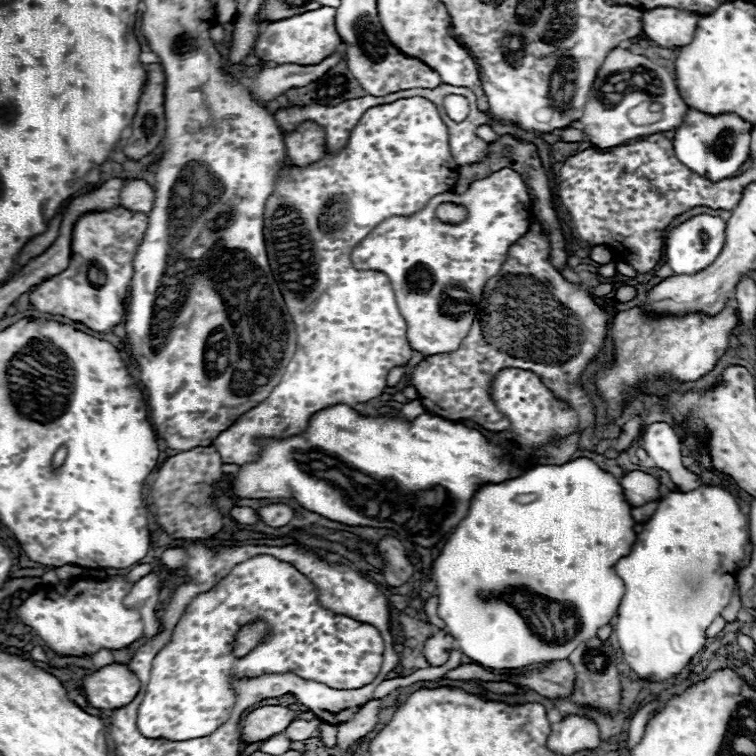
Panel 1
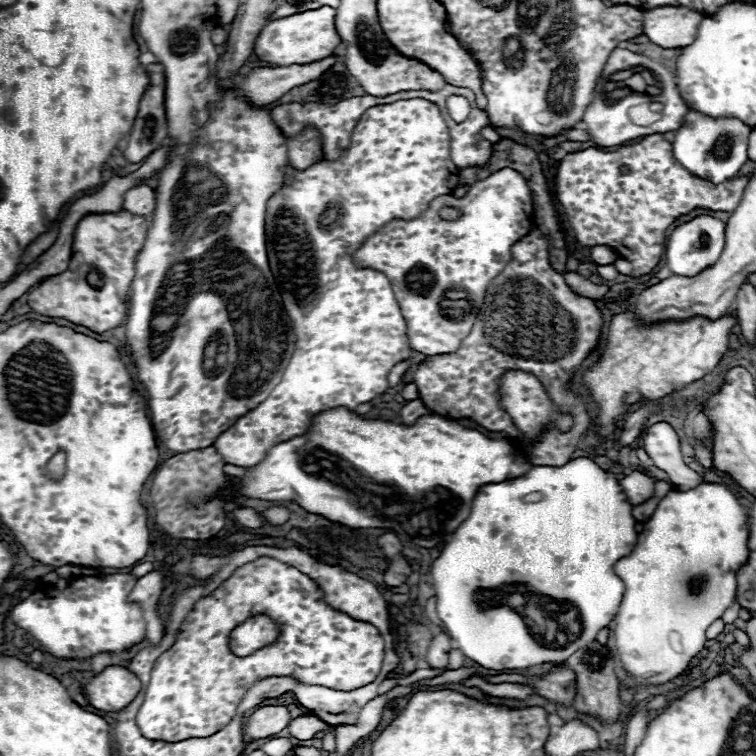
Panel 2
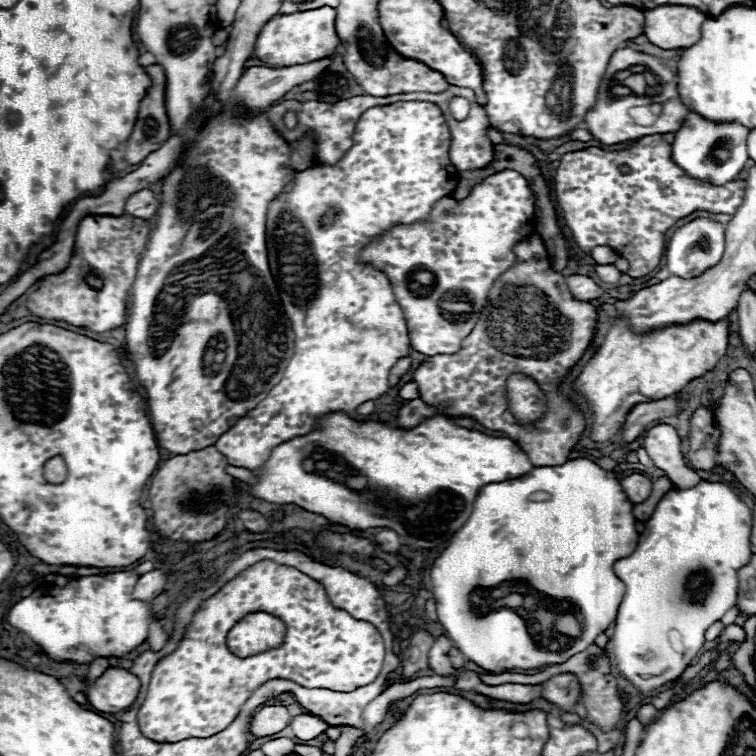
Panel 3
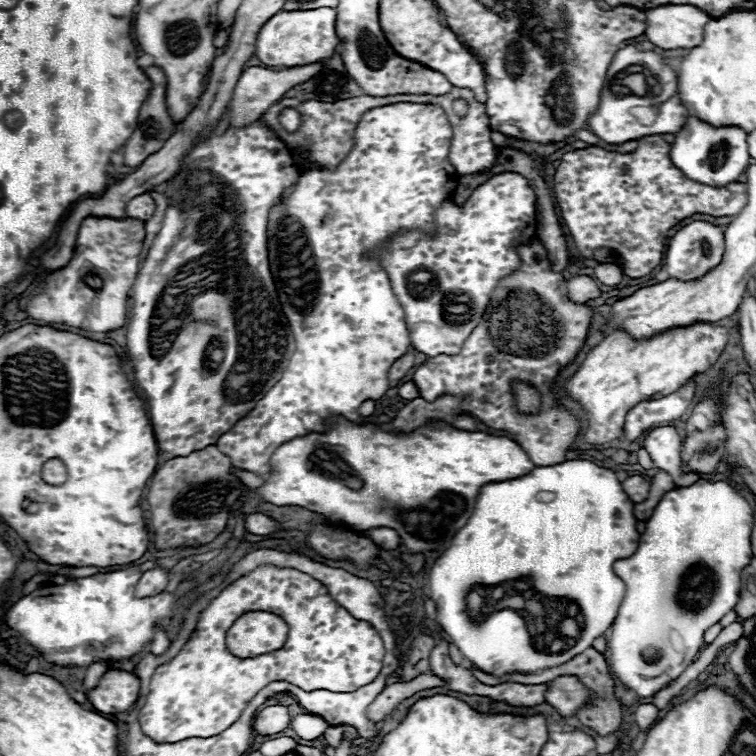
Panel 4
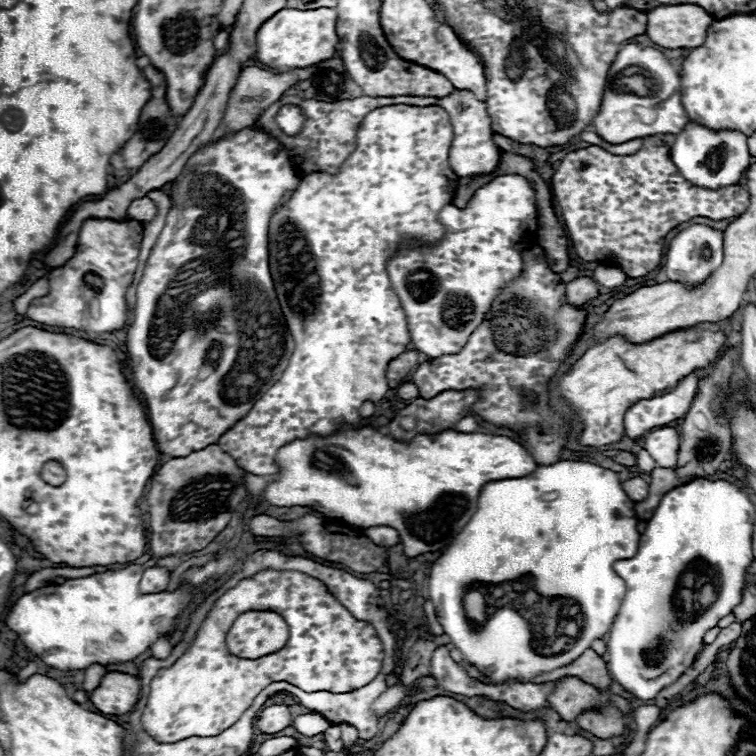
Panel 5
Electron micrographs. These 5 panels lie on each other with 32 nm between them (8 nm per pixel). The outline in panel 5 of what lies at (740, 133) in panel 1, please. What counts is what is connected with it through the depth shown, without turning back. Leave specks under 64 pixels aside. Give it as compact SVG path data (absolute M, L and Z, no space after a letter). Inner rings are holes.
M688 122L686 128L676 136L676 142L670 148L670 158L678 172L690 180L690 184L700 188L726 188L730 184L738 184L742 174L750 166L750 152L746 146L746 136L734 130L714 132L696 122Z

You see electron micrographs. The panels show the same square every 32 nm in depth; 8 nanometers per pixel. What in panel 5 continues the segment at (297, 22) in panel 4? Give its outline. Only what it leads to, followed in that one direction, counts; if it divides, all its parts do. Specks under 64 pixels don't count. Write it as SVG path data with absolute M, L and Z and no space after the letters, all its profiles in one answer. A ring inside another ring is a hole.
M282 8L270 20L266 20L262 28L258 28L256 58L278 72L306 68L310 64L328 60L330 56L334 56L336 44L338 44L336 20L338 20L338 14L334 8L316 8L316 10Z

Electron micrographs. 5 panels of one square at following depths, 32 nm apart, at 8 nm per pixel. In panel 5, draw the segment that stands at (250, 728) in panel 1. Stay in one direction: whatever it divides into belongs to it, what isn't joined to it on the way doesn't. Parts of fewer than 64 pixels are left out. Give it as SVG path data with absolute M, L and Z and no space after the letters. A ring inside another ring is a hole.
M274 704L274 706L264 708L256 720L256 728L262 734L280 732L286 726L290 726L290 712L288 712L288 706L282 706L282 704Z

